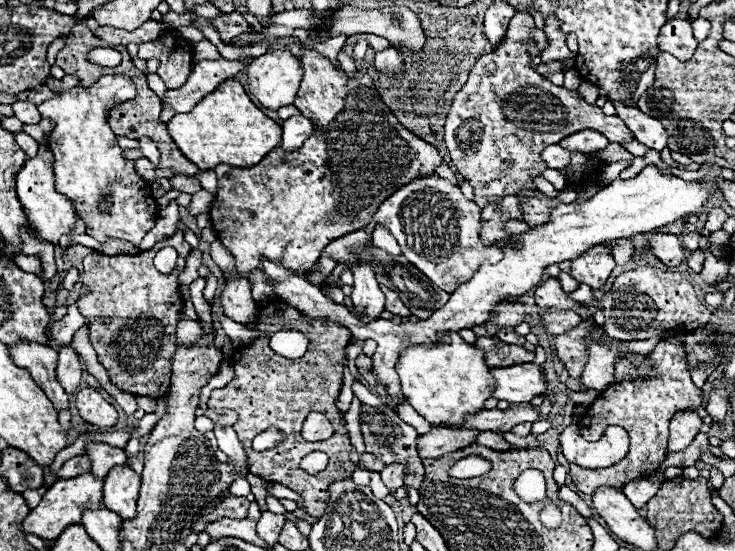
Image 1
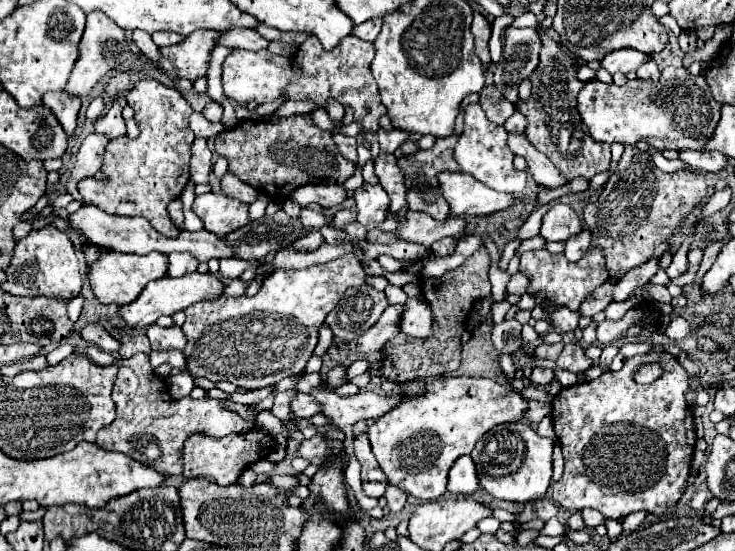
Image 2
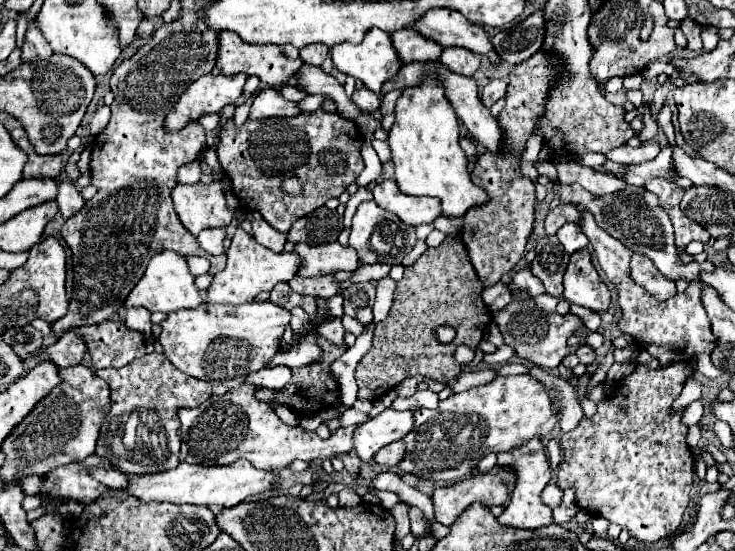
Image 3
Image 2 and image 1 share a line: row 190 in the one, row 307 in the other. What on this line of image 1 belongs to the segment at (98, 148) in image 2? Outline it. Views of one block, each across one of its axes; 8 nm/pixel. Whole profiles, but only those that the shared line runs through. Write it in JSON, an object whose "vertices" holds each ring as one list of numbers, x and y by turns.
{"vertices":[[76,303,72,306,68,306,68,314,58,320,58,322,52,322,46,330,46,336,48,336,48,346,58,346,58,344,70,344,72,342,72,336,74,332,86,322,86,318,80,314]]}

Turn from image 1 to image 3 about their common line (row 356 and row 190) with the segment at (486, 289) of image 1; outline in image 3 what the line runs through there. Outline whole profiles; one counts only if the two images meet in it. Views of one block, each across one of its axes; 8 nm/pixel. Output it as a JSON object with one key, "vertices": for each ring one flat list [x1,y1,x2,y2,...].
{"vertices":[[382,180,374,190,374,200,378,202,378,206,394,212,408,226,432,224,440,216,438,198,406,196,398,190,394,180]]}

